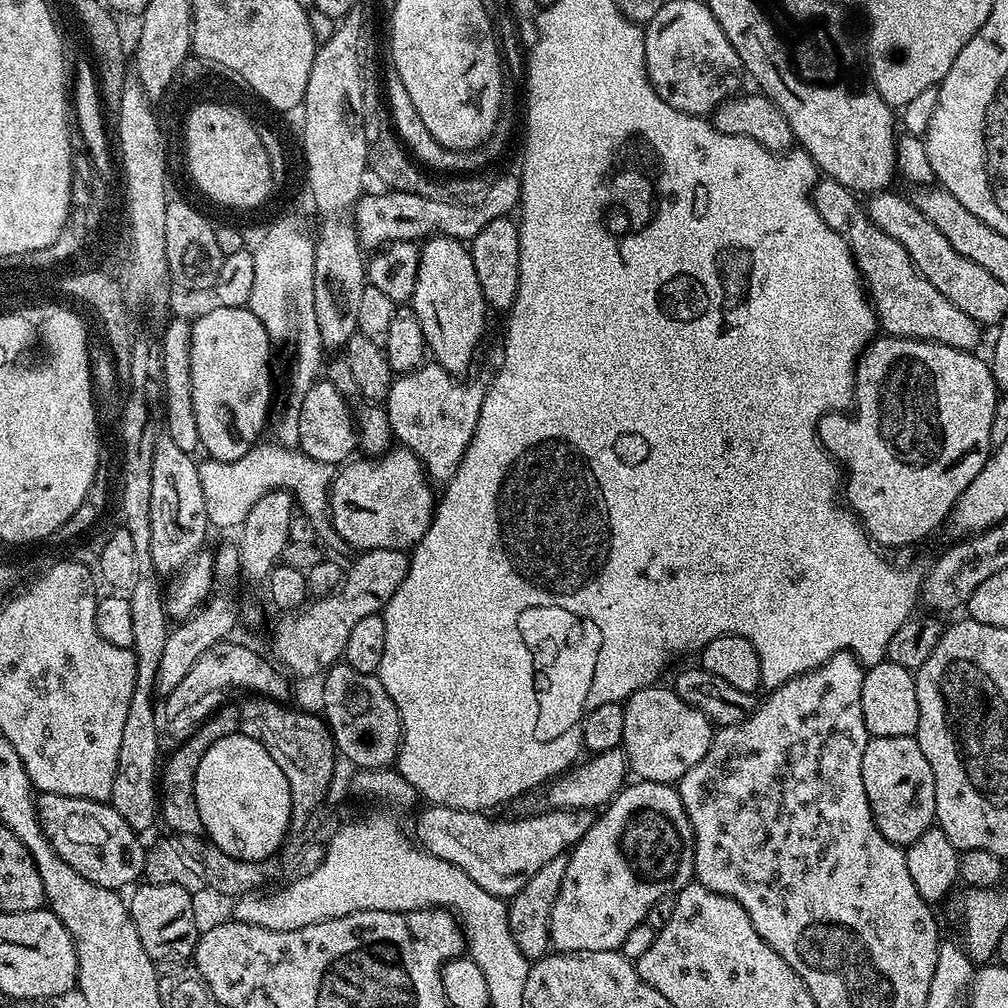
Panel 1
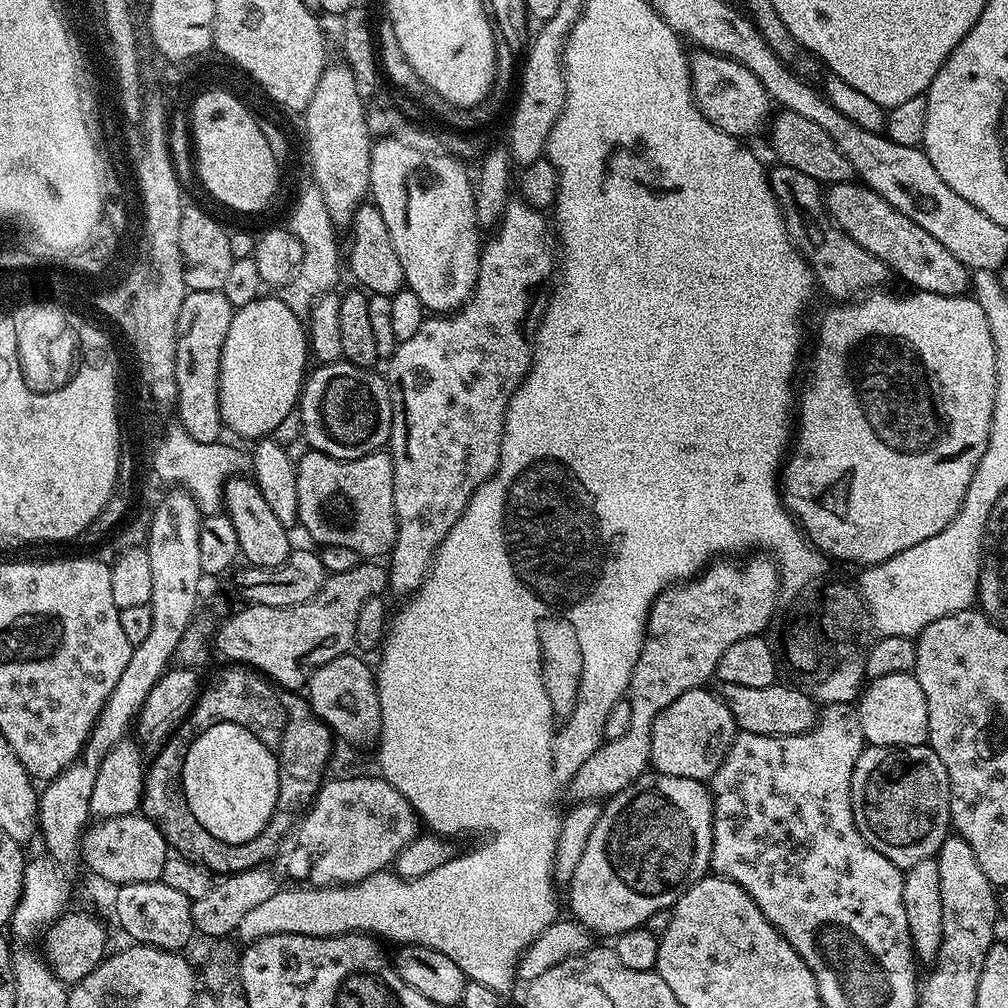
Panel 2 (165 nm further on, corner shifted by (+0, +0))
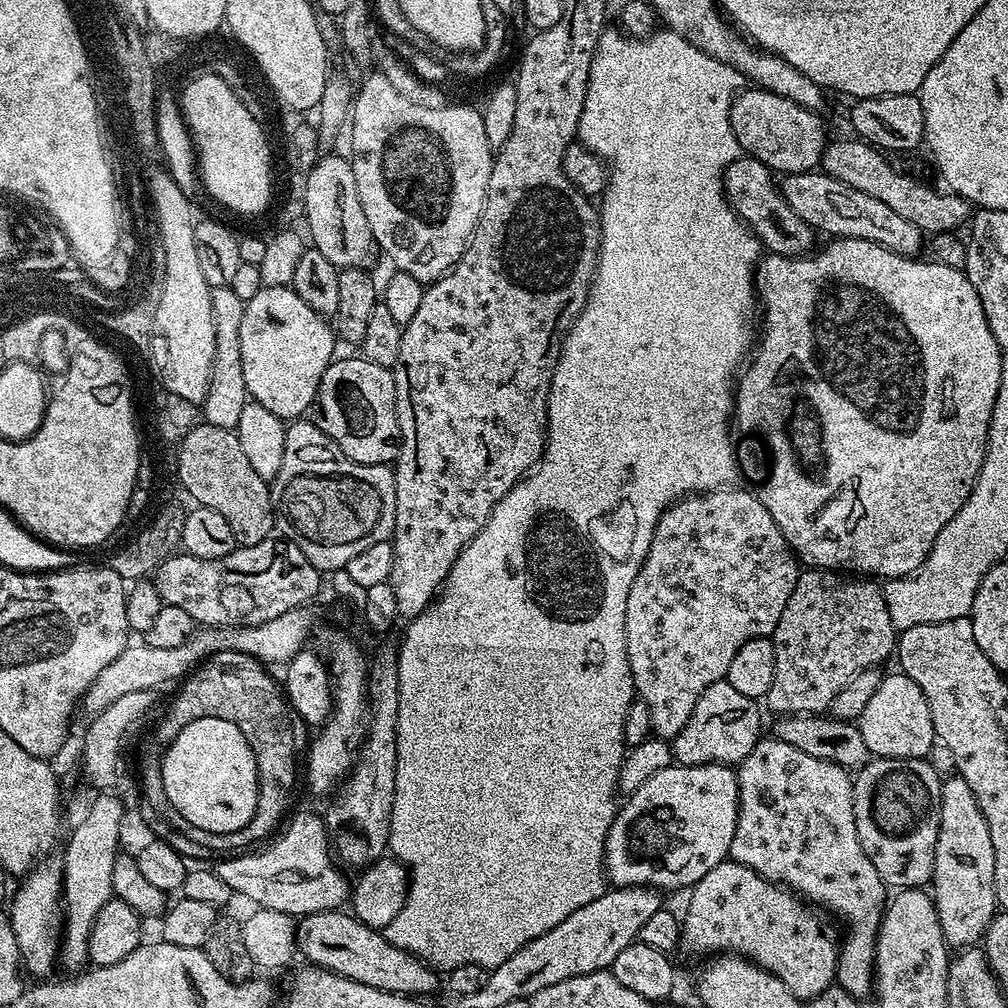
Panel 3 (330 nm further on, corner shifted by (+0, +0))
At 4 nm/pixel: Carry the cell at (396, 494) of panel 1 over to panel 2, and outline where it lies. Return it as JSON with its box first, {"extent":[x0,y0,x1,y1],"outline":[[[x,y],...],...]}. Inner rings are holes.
{"extent":[296,450,396,558],"outline":[[[311,450],[305,451],[304,457],[296,460],[296,477],[298,478],[298,514],[300,515],[298,524],[305,528],[314,539],[317,545],[333,544],[334,546],[346,546],[354,550],[361,558],[384,558],[389,555],[396,541],[396,511],[394,510],[394,470],[392,469],[392,458],[387,451],[371,452],[368,456],[363,456],[357,460],[335,460],[333,456],[327,456],[321,452]]]}

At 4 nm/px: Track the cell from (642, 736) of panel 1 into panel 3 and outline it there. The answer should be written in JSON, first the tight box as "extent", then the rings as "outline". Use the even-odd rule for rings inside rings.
{"extent":[670,679,762,766],"outline":[[[727,679],[714,682],[705,690],[702,698],[698,698],[690,718],[686,718],[686,726],[682,726],[680,733],[670,741],[673,761],[686,766],[739,765],[762,738],[759,707],[761,705],[757,701],[734,690]]]}

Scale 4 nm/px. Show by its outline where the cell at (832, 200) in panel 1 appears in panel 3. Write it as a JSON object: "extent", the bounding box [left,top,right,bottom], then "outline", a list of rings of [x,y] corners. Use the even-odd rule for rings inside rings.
{"extent":[724,154,818,256],"outline":[[[742,154],[734,162],[730,162],[724,174],[724,195],[737,216],[755,232],[761,245],[769,253],[777,256],[807,254],[813,251],[818,239],[817,233],[786,202],[780,193],[777,177],[771,168],[767,168],[754,157]]]}

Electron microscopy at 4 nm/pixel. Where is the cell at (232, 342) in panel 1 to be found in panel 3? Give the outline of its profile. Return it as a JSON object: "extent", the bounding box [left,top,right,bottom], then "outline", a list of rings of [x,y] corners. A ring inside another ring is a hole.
{"extent":[240,285,338,422],"outline":[[[274,285],[263,287],[254,298],[250,298],[244,305],[242,314],[242,330],[240,331],[240,353],[242,354],[242,378],[246,378],[246,390],[255,403],[266,406],[270,414],[278,414],[280,419],[291,422],[303,417],[304,412],[316,403],[316,391],[320,385],[322,374],[332,363],[338,337],[333,325],[325,317],[320,316],[292,287]]]}

